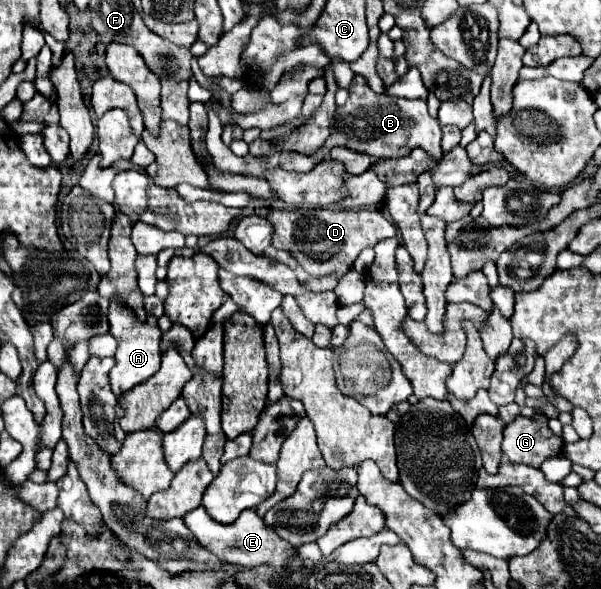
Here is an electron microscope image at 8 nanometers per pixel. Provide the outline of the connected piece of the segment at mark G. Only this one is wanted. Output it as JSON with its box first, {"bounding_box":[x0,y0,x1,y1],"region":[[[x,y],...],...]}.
{"bounding_box":[503,416,563,468],"region":[[[517,416],[503,428],[503,454],[513,464],[539,468],[543,460],[561,454],[563,438],[555,436],[549,426]]]}

